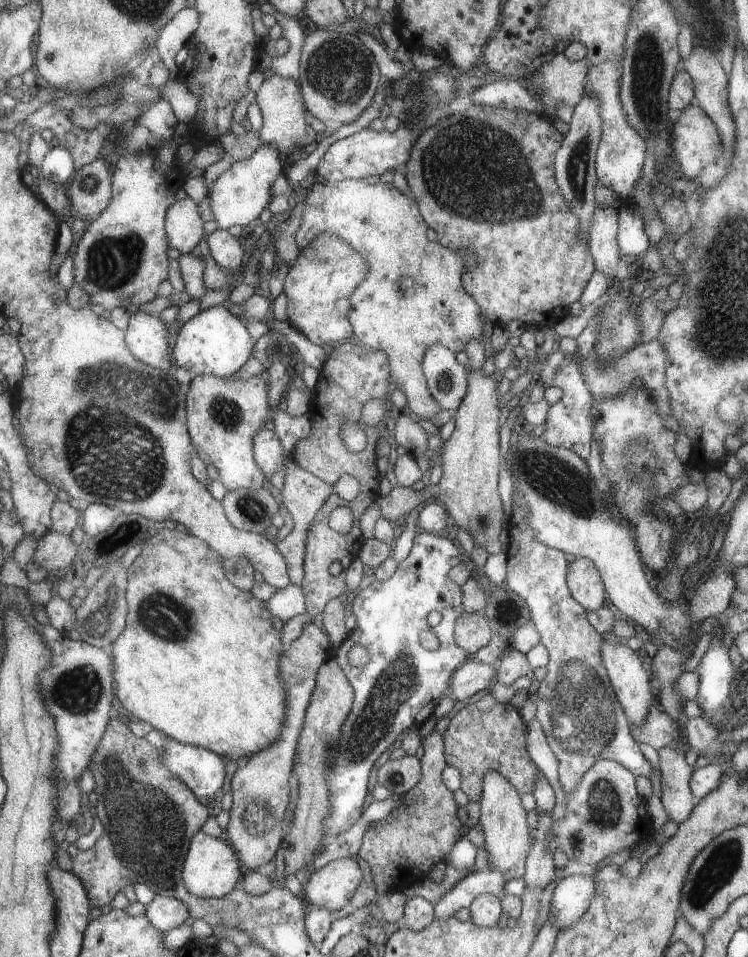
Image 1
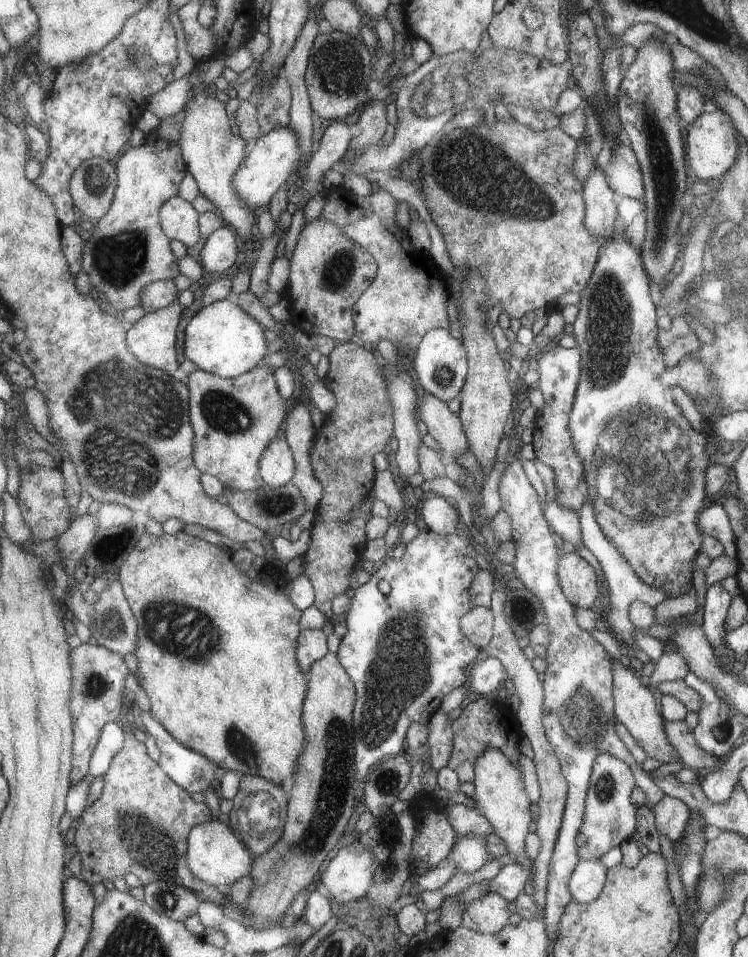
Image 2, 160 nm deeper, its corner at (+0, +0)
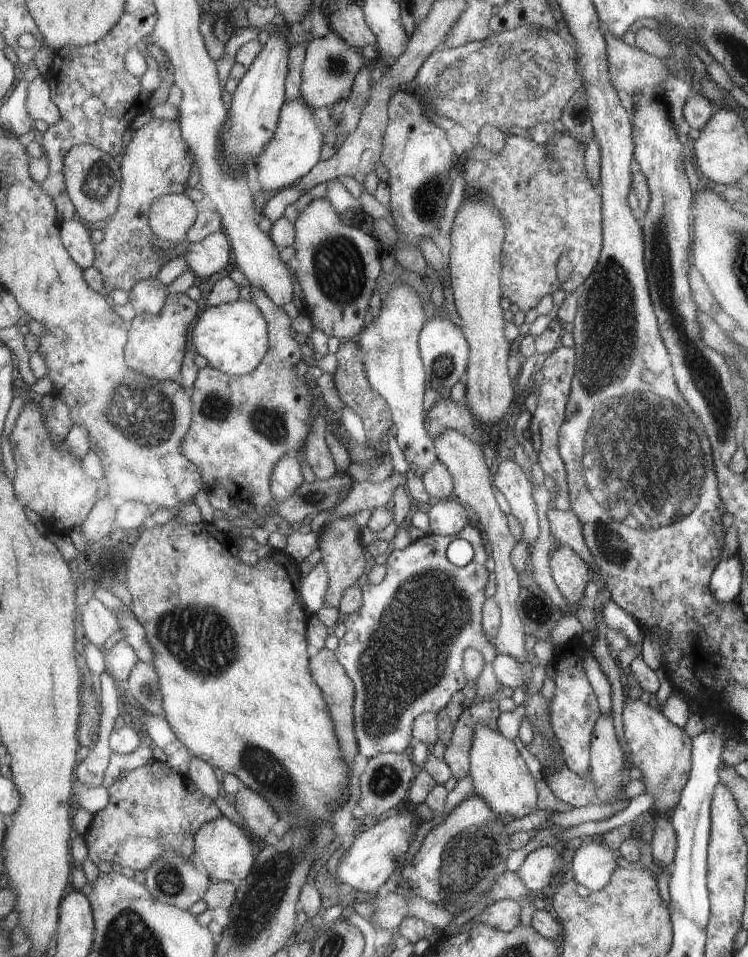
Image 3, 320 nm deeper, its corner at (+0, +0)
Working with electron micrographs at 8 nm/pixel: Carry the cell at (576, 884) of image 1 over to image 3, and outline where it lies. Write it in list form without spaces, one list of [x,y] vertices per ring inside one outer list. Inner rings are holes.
[[[594,839],[589,844],[581,846],[581,848],[570,854],[569,877],[575,880],[581,892],[597,892],[607,884],[613,869],[617,867],[616,855],[618,855],[618,852],[611,852],[609,846],[605,846],[605,844],[601,844],[601,842]]]

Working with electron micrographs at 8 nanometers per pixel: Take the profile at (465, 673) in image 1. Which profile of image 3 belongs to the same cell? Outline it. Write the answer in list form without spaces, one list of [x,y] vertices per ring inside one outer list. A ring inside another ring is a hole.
[[[498,654],[492,661],[493,676],[497,682],[502,687],[509,686],[512,689],[521,687],[527,676],[533,678],[532,673],[535,673],[535,668],[537,664],[528,661],[519,664],[515,658],[509,658],[507,654]]]

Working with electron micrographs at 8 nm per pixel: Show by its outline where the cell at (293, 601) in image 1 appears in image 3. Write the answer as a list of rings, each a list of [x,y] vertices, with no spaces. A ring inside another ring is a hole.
[[[319,561],[316,567],[302,579],[300,587],[301,598],[305,600],[311,615],[315,615],[324,608],[327,590],[329,590],[329,572],[325,564]]]

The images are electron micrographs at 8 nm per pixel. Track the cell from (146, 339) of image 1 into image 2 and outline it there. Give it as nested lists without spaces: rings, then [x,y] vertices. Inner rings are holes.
[[[175,299],[165,308],[147,312],[144,316],[129,326],[128,346],[136,354],[141,362],[164,370],[172,375],[179,375],[179,358],[177,358],[177,326],[183,316],[182,302]]]

